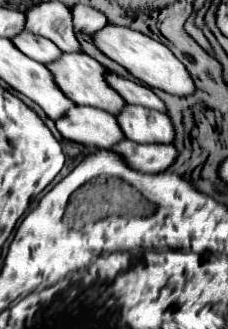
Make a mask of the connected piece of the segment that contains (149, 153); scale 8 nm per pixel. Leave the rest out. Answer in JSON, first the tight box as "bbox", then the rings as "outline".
{"bbox":[110,139,176,173],"outline":[[[122,139],[110,151],[116,151],[124,161],[142,173],[162,173],[176,161],[174,145],[138,145],[130,139]]]}

